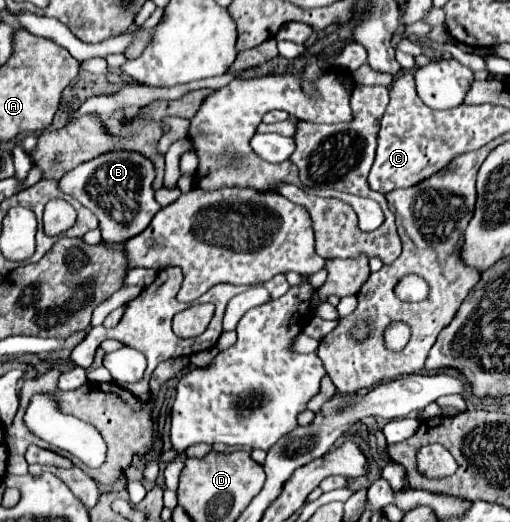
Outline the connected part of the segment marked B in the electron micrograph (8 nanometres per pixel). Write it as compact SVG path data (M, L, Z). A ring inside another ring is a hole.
M111 150L65 174L61 178L61 190L75 196L97 216L103 242L119 244L143 232L159 212L161 206L153 198L153 180L155 166L149 162L149 158L133 150Z

